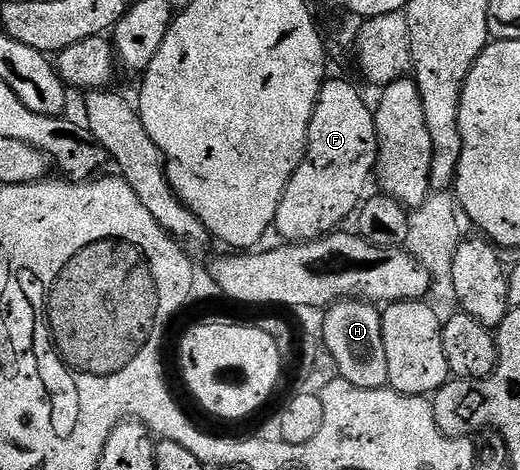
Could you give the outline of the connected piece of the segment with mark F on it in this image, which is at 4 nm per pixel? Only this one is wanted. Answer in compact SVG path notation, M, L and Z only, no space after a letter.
M325 79L316 99L316 109L308 131L308 149L290 182L286 186L286 194L282 194L282 202L278 206L274 232L284 242L303 242L319 240L329 232L337 231L348 215L361 207L366 193L369 191L368 180L373 179L376 171L376 155L378 154L378 138L376 137L375 111L364 101L364 96L348 80Z

